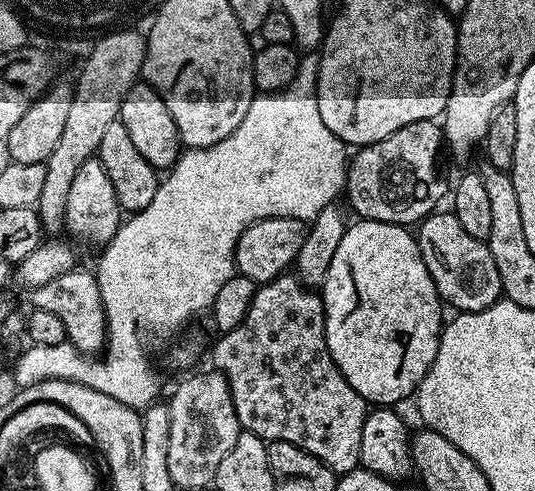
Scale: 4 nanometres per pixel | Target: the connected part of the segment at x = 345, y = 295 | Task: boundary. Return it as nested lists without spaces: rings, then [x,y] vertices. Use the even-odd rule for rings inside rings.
[[[359,219],[352,222],[347,228],[345,237],[341,237],[341,245],[337,245],[337,253],[333,261],[329,261],[329,273],[325,277],[321,294],[323,297],[323,316],[325,317],[325,337],[329,345],[329,353],[333,361],[341,369],[345,381],[353,385],[353,389],[360,397],[371,405],[399,405],[402,399],[407,399],[419,390],[419,382],[429,373],[429,365],[433,365],[433,357],[437,357],[437,345],[439,335],[443,331],[445,322],[444,304],[441,302],[437,289],[433,285],[433,277],[429,277],[429,269],[423,260],[423,254],[419,248],[418,238],[411,235],[406,226],[401,223],[386,223],[385,221],[373,221],[372,219]]]

